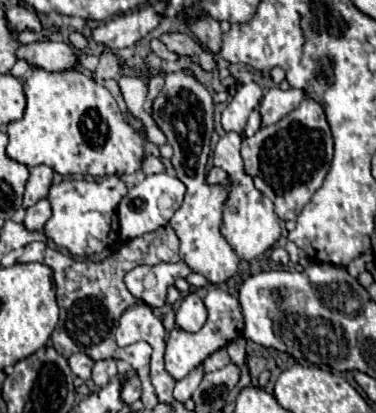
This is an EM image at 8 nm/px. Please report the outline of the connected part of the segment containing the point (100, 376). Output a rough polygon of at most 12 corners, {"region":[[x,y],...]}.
{"region":[[98,360],[92,368],[96,386],[118,376],[116,360]]}

